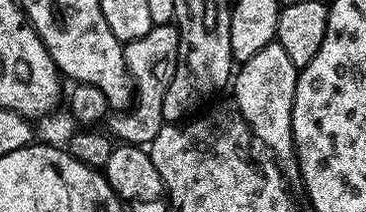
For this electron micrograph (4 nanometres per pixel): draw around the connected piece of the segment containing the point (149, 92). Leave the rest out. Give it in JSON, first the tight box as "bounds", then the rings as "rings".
{"bounds":[107,22,181,145],"rings":[[[170,22],[154,26],[143,37],[127,45],[127,62],[129,75],[133,78],[135,98],[128,113],[114,114],[108,120],[107,131],[114,140],[121,143],[148,145],[153,142],[159,129],[165,126],[163,97],[167,97],[167,89],[171,89],[171,77],[175,77],[180,44],[181,32]]]}

